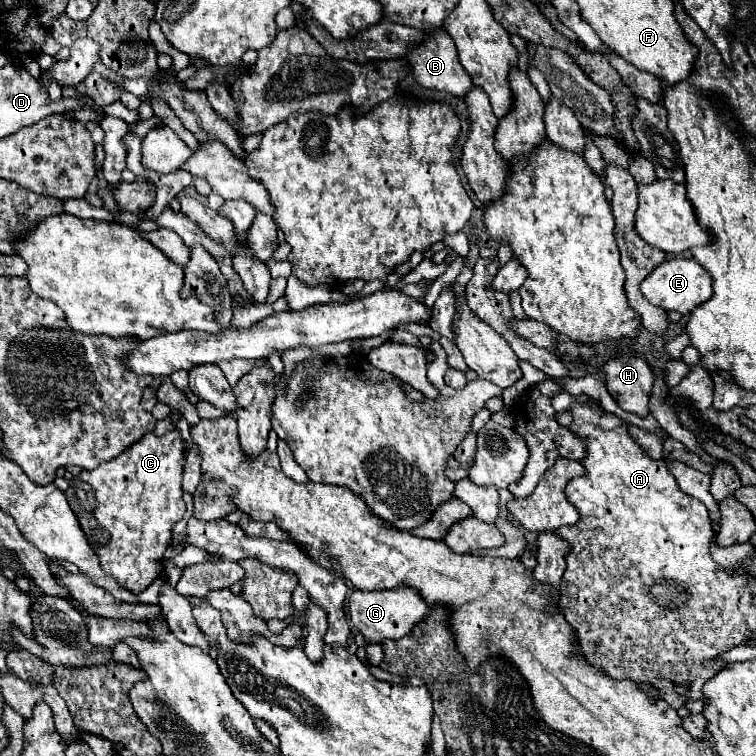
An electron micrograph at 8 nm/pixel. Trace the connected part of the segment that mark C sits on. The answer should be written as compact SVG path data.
M169 430L163 436L151 432L95 470L77 474L65 490L67 502L97 552L103 572L111 574L127 590L143 592L163 572L161 560L171 542L173 524L185 514L181 498L185 450L179 430Z

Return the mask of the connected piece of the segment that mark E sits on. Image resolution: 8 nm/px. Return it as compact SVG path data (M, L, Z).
M673 258L673 260L661 262L661 266L657 266L641 282L641 292L653 306L659 306L663 310L677 310L683 316L687 316L695 306L711 298L713 294L711 286L713 286L711 276L707 274L707 270L703 270L703 266L699 266L699 262L695 262L693 258Z

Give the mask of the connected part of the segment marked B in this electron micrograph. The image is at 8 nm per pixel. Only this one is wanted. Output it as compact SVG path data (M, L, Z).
M443 26L429 30L429 32L431 32L431 38L427 38L427 42L421 42L419 46L415 46L415 50L411 50L411 54L407 54L407 60L413 68L415 80L421 86L431 88L431 90L441 90L441 92L449 92L455 96L465 96L471 90L473 82L471 82L471 76L459 64L453 38L445 32Z

